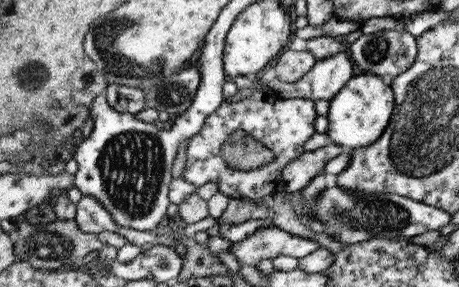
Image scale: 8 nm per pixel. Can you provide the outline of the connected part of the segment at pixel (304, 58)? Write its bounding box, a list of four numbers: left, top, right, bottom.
[274,49,317,83]

